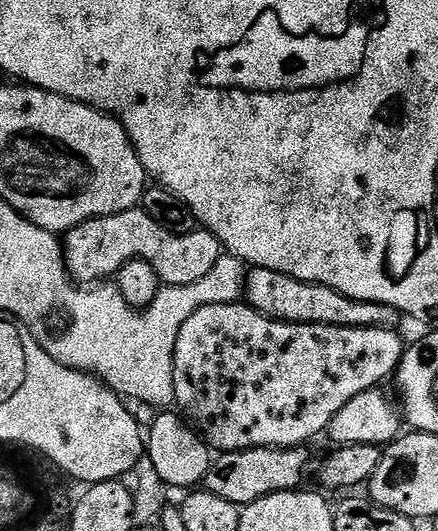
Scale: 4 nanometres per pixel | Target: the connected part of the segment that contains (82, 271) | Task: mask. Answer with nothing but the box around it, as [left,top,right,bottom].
[65,209,221,287]

